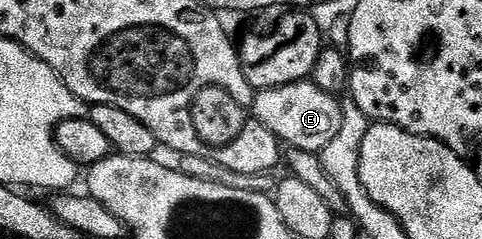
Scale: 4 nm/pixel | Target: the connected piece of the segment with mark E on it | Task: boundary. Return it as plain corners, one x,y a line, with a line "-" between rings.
311,81
256,91
250,111
259,123
266,125
266,129
276,135
281,144
317,153
330,145
334,137
338,137
338,129
342,129
344,116
341,100
318,89
318,85

